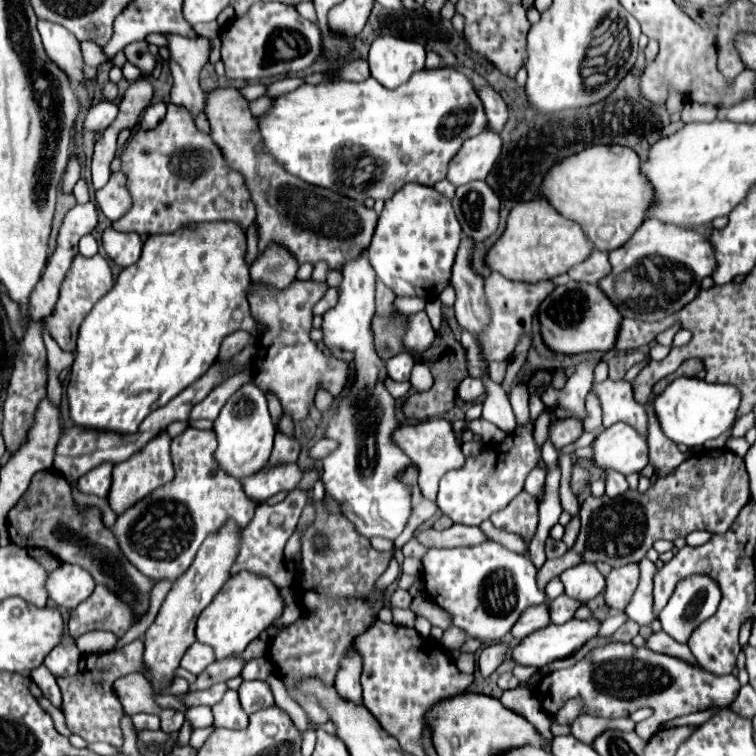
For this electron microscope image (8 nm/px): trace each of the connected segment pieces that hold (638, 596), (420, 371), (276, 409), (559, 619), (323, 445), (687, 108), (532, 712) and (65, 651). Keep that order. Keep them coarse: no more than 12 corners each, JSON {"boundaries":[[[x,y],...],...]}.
{"boundaries":[[[648,557],[638,563],[640,583],[626,607],[638,625],[650,625],[652,577],[656,567]],[[416,363],[410,383],[416,391],[428,391],[434,378],[426,363]],[[267,393],[270,414],[278,432],[279,421],[283,413],[278,398]],[[568,595],[548,601],[550,621],[562,625],[580,607]],[[316,441],[308,449],[308,457],[318,461],[336,445],[332,441]],[[686,103],[682,121],[712,121],[716,107]],[[528,687],[502,693],[504,707],[552,741],[548,713]],[[64,633],[46,655],[54,677],[74,675],[82,653],[76,639]]]}

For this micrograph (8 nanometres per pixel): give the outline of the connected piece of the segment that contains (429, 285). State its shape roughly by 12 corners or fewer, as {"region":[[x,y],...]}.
{"region":[[432,187],[386,201],[366,255],[396,297],[450,285],[462,229]]}

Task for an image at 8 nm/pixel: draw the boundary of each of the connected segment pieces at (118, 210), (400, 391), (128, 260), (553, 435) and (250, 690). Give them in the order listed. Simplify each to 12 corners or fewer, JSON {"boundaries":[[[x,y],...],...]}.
{"boundaries":[[[112,173],[96,191],[96,201],[110,221],[132,205],[126,177]],[[386,381],[388,391],[394,399],[400,399],[408,393],[410,383]],[[106,229],[102,245],[120,267],[140,259],[138,233]],[[558,419],[548,439],[560,451],[582,435],[576,419]],[[244,681],[238,689],[248,715],[274,705],[264,681]]]}

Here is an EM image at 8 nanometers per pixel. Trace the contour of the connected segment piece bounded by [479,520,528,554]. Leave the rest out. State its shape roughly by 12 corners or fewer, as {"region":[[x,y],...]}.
{"region":[[490,520],[479,527],[490,540],[520,554],[528,545],[520,536],[497,529]]}

